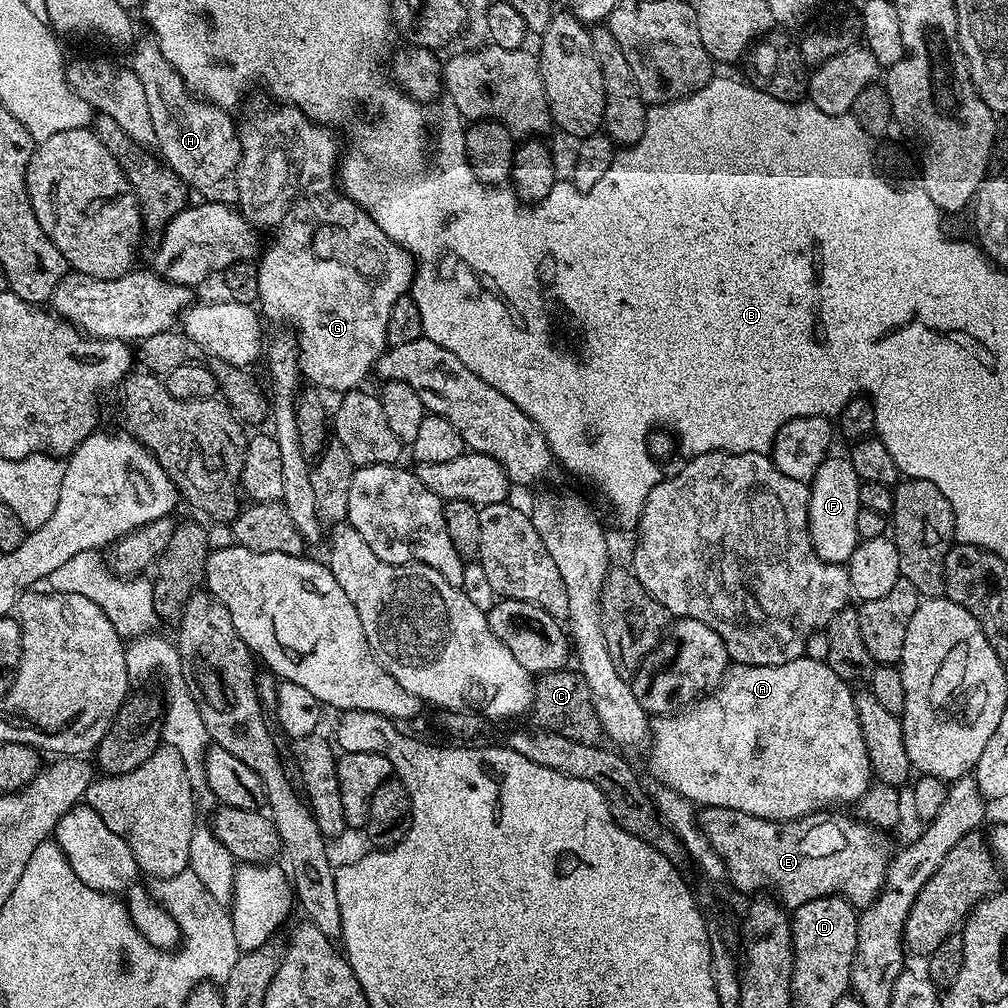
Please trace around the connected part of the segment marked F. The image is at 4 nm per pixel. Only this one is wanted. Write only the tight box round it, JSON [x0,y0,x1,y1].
[808,455,862,564]

